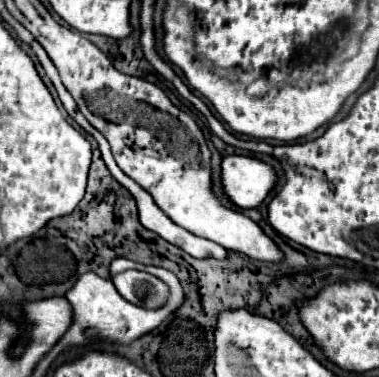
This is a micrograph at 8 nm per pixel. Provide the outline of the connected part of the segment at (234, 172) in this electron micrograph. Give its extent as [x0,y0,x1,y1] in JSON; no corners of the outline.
[221,155,275,209]

